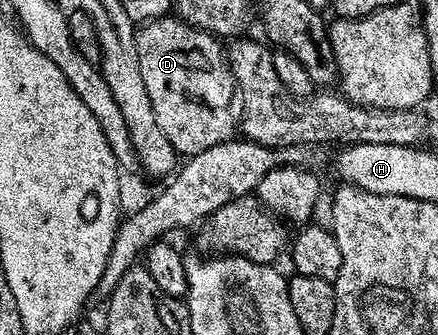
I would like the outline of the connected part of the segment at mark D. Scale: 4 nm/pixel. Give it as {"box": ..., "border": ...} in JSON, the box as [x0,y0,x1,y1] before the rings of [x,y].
{"box":[136,16,238,156],"border":[[[176,16],[157,18],[155,22],[141,25],[136,32],[138,68],[142,68],[142,80],[150,96],[150,104],[156,113],[162,132],[176,149],[177,155],[191,156],[206,148],[229,141],[238,130],[238,114],[232,111],[232,97],[237,97],[236,80],[228,67],[225,47],[219,37],[199,26],[189,26]]]}

